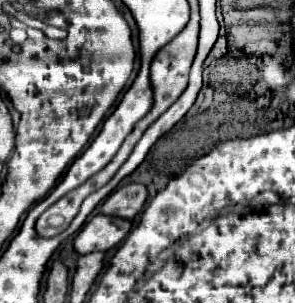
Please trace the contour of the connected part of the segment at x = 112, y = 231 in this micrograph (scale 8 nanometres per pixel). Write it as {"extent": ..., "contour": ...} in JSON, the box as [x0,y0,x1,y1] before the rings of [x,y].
{"extent":[75,213,131,255],"contour":[[[97,213],[75,237],[75,251],[85,255],[93,251],[109,251],[119,245],[131,231],[131,221]]]}

